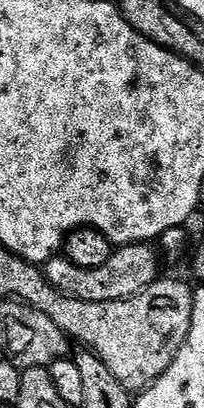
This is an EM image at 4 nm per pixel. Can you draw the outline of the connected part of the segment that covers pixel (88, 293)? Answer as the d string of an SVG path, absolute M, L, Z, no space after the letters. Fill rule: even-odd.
M133 244L113 249L110 260L106 260L102 268L78 268L78 264L74 264L68 258L53 256L50 261L43 263L42 269L46 280L54 288L58 288L61 294L71 298L87 302L122 300L142 292L151 282L156 281L161 273L152 248L148 244Z

